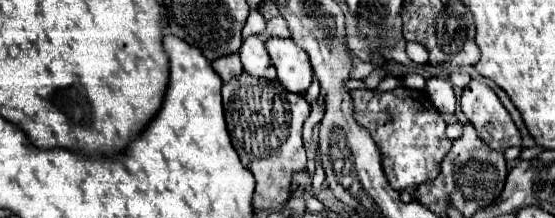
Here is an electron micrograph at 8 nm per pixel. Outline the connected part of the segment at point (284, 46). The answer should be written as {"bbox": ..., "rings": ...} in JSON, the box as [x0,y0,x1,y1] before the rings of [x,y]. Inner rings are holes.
{"bbox":[267,37,313,93],"rings":[[[273,37],[267,41],[267,51],[277,69],[277,77],[287,91],[299,93],[309,89],[313,77],[309,55],[295,45],[293,39]]]}

